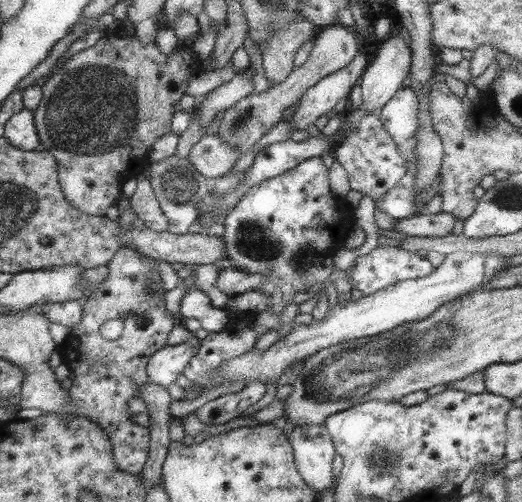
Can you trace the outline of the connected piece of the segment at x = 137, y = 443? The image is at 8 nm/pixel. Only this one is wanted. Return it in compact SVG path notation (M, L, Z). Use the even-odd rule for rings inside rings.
M129 248L119 249L115 256L107 263L110 273L92 291L88 297L83 298L81 321L71 327L71 331L63 344L57 348L64 355L62 364L73 373L72 387L67 391L68 403L72 405L74 415L81 415L99 426L106 433L110 441L113 460L119 469L136 475L141 472L147 459L148 441L150 433L148 428L134 424L129 420L132 413L127 410L127 401L137 397L137 389L141 385L149 385L146 374L146 365L149 359L165 345L165 339L173 327L173 319L166 312L164 293L156 269L155 261L142 257ZM157 284L159 291L148 293L146 287ZM108 319L122 321L122 334L115 340L106 340L99 335L99 327Z

